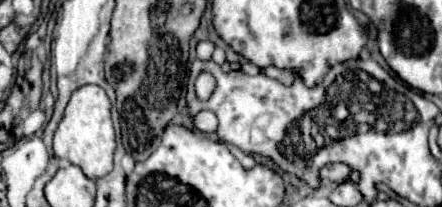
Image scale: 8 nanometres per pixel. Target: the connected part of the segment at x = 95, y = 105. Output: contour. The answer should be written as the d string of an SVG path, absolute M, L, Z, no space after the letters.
M81 86L73 92L65 116L55 130L53 152L59 160L67 160L83 170L91 180L103 178L113 170L113 152L115 152L115 129L111 122L111 102L101 86Z

